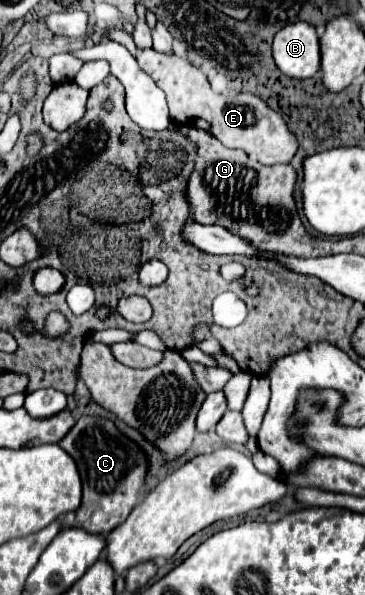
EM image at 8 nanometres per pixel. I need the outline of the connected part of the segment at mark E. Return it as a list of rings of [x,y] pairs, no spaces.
[[[109,29],[101,43],[103,41],[115,41],[115,43],[121,43],[125,49],[129,49],[133,53],[133,57],[137,55],[137,63],[139,67],[151,75],[157,83],[159,89],[165,91],[167,95],[167,103],[169,103],[169,113],[171,113],[171,119],[181,123],[181,125],[191,125],[191,127],[199,127],[199,129],[205,129],[205,131],[211,131],[211,135],[215,135],[223,145],[231,147],[231,149],[243,149],[245,153],[249,153],[251,157],[257,157],[259,163],[263,165],[275,165],[275,163],[289,163],[291,157],[297,153],[299,149],[299,143],[297,143],[297,137],[291,135],[291,129],[287,129],[287,123],[285,119],[281,117],[281,113],[277,113],[275,109],[271,109],[261,97],[255,97],[253,93],[237,93],[237,95],[219,95],[211,89],[205,73],[201,73],[195,65],[191,65],[187,59],[183,57],[169,57],[169,55],[163,55],[163,53],[157,53],[153,49],[143,49],[139,51],[139,47],[135,45],[133,41],[133,35],[123,31],[123,29]]]

